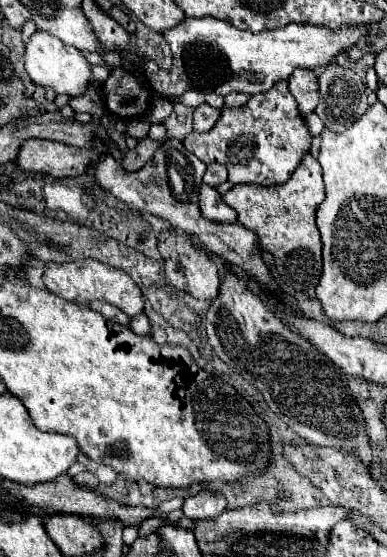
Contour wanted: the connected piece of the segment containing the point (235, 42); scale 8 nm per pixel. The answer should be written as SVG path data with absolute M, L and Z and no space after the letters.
M187 18L179 26L167 30L163 36L171 46L173 64L169 70L169 88L157 90L161 96L181 96L187 90L215 92L215 94L261 94L267 92L273 84L283 78L289 78L293 70L307 68L315 70L317 66L329 64L337 54L357 44L359 38L367 36L369 26L353 24L339 30L329 30L325 26L311 24L287 24L277 30L249 32L239 30L233 24L215 20L215 18Z

